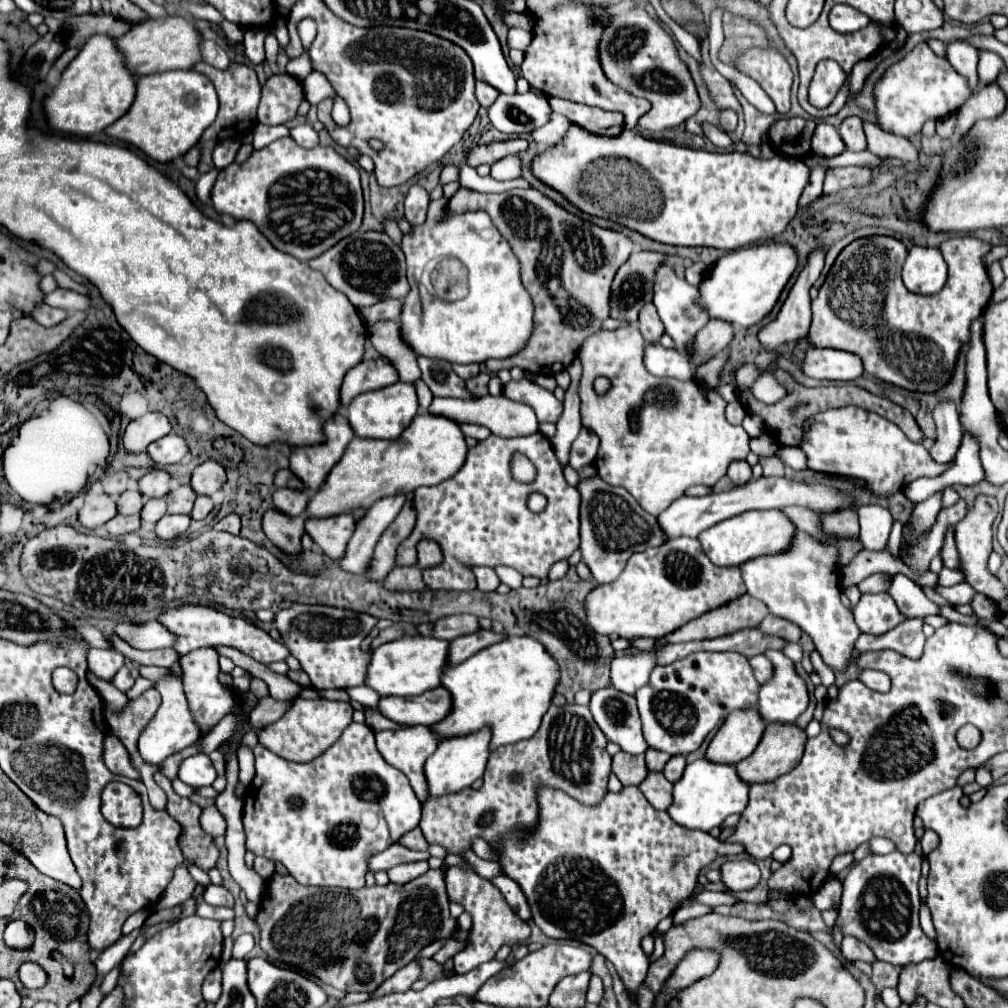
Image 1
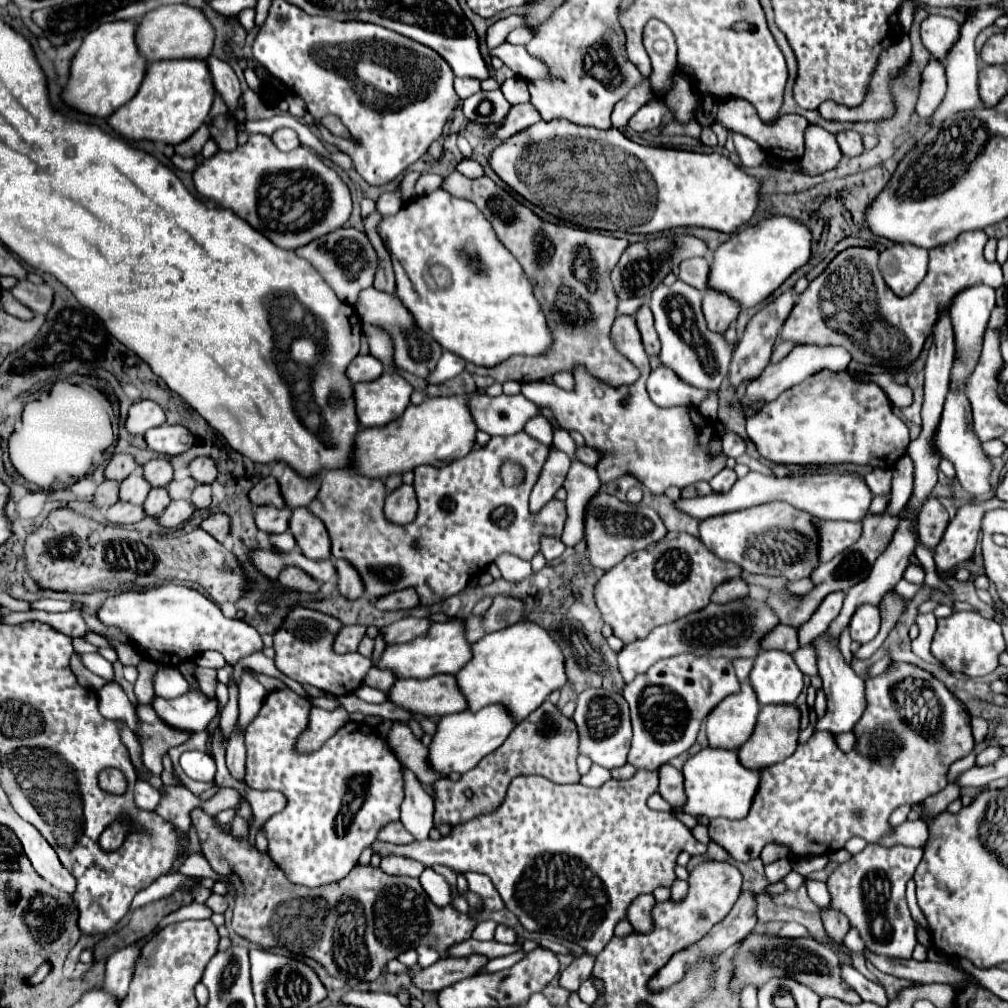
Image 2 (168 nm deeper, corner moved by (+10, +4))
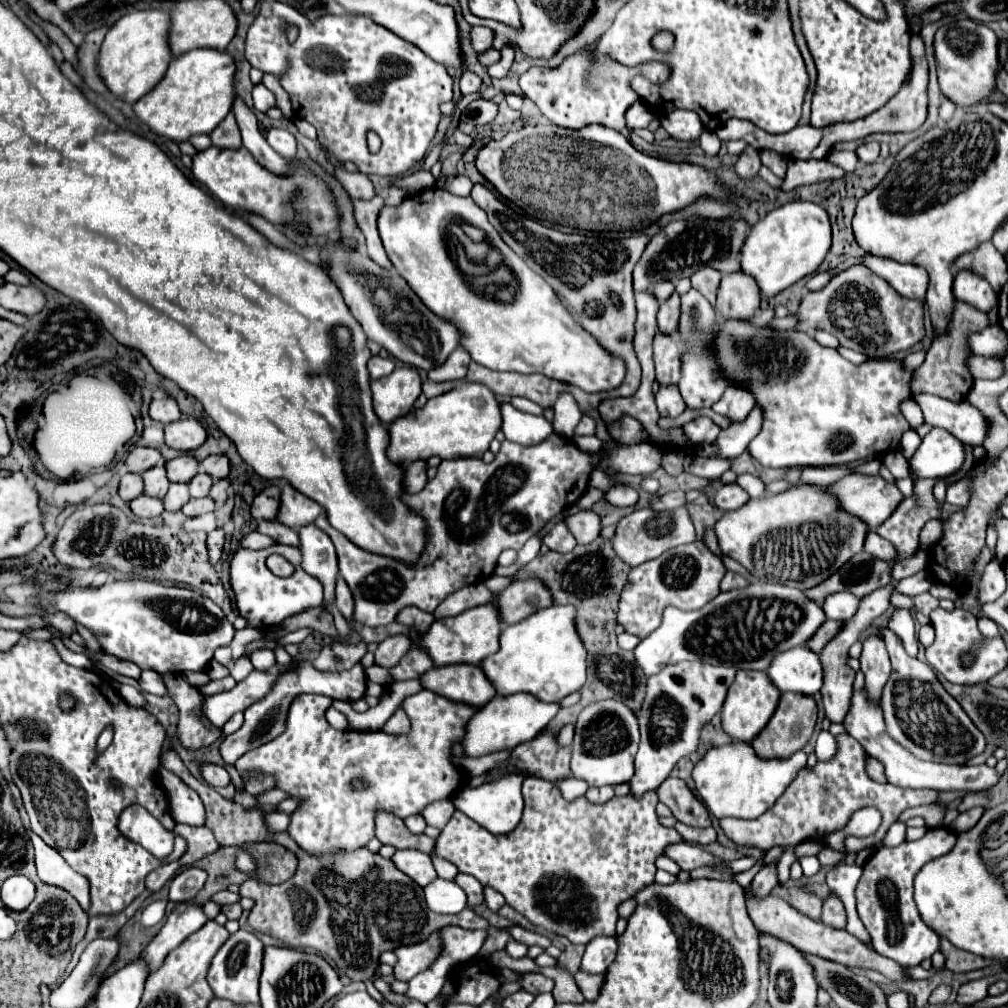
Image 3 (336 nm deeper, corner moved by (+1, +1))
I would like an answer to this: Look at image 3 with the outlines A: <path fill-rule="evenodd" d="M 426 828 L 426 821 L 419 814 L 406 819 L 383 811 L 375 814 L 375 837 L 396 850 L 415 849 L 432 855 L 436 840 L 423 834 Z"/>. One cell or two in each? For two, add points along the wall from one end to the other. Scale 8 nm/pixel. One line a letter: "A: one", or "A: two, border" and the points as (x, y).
A: two, border (403, 819), (404, 825), (411, 832), (422, 834)

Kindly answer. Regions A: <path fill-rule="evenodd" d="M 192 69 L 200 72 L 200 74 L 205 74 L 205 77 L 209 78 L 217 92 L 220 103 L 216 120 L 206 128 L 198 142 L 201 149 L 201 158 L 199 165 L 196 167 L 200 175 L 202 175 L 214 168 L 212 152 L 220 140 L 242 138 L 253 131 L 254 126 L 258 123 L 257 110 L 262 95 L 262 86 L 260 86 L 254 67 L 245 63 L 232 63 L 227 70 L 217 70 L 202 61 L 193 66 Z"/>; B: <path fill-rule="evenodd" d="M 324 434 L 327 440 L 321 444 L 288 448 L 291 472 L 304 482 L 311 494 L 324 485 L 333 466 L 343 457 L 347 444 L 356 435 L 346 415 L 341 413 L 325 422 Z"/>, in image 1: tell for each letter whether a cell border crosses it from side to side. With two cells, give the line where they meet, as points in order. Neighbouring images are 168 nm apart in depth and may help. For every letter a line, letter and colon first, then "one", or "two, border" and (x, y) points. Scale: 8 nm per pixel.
A: one
B: one

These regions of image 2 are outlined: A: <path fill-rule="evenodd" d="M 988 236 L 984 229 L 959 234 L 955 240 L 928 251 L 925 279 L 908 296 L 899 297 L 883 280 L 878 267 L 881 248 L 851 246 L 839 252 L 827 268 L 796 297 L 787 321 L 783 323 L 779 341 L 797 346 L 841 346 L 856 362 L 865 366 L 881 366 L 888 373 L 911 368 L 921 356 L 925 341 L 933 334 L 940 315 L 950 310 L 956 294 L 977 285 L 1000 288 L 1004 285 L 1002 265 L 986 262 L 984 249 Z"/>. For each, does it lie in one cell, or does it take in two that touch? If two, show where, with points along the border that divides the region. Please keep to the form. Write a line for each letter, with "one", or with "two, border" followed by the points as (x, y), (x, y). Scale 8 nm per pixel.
A: one

